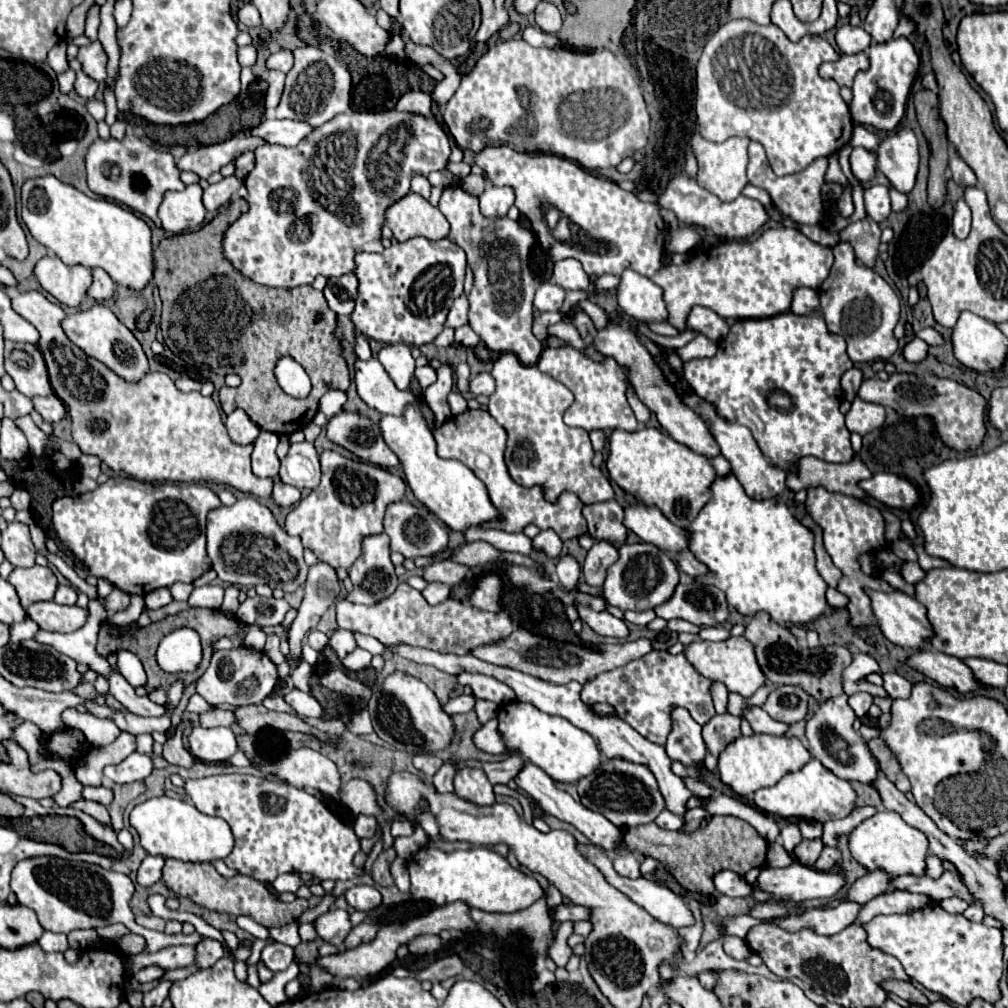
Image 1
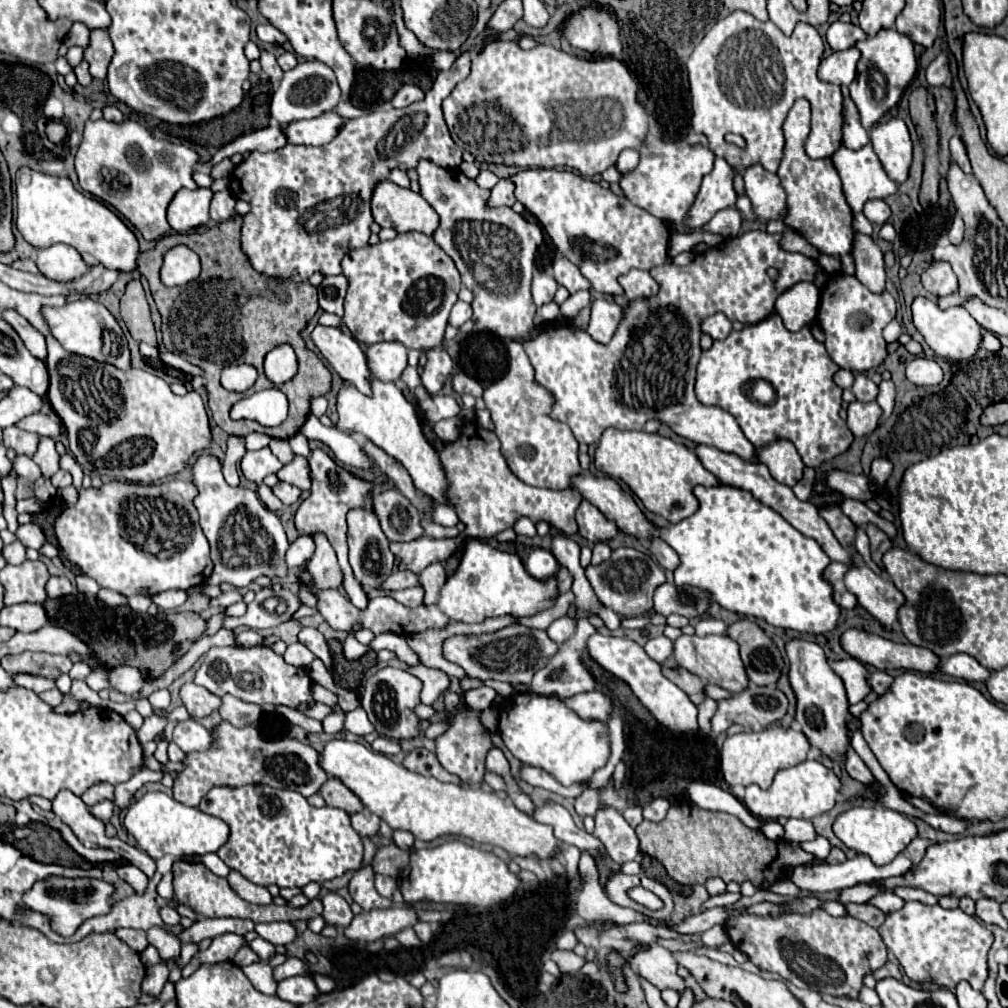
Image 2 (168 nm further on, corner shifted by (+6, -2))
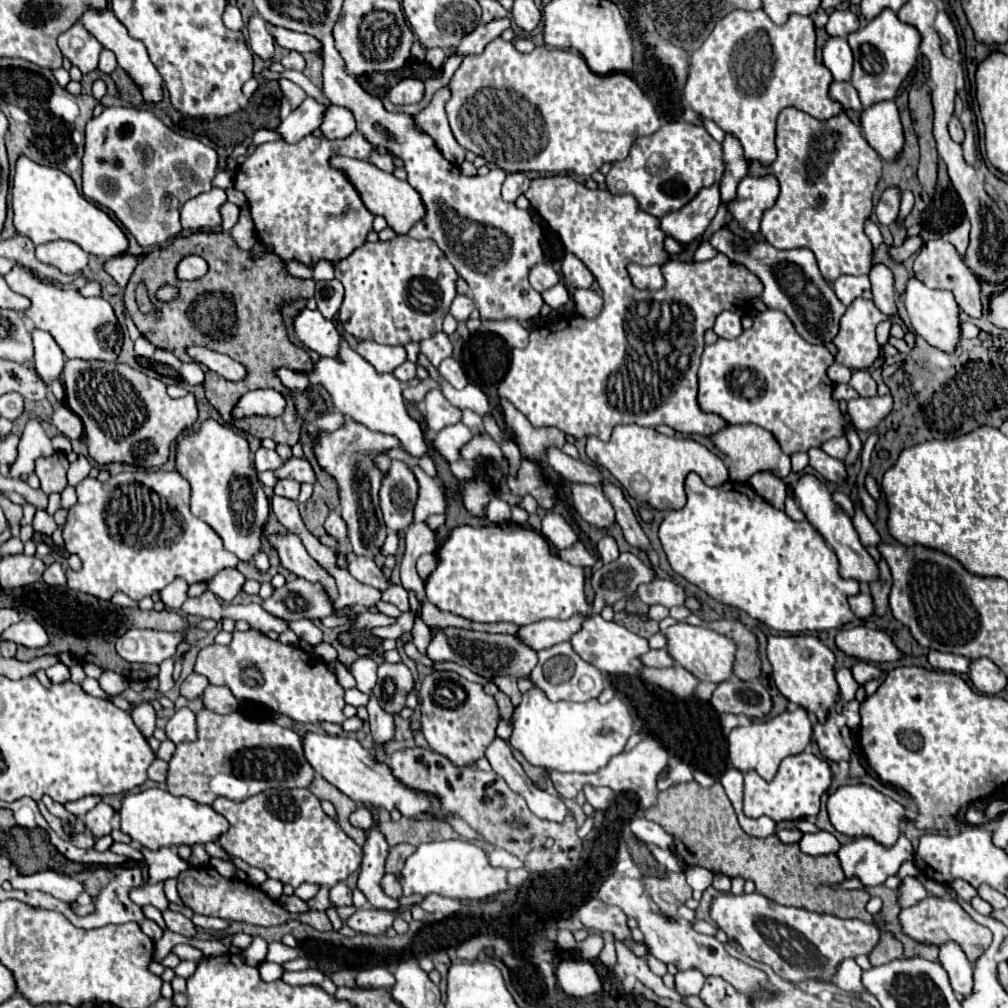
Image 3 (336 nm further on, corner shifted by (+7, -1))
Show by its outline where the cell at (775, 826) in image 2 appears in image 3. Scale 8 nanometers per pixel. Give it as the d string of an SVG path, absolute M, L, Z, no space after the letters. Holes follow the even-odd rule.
M791 828L791 830L777 830L777 836L779 836L779 840L785 842L785 844L795 844L795 842L801 840L803 832L797 830L797 828Z

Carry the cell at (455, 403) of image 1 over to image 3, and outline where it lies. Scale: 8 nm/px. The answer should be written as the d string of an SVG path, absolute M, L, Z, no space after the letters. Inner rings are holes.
M439 388L435 390L429 390L427 396L425 396L425 420L427 420L427 426L435 432L443 430L445 426L451 426L451 424L457 424L461 420L461 410L455 408L453 404L449 404L449 400L441 394Z

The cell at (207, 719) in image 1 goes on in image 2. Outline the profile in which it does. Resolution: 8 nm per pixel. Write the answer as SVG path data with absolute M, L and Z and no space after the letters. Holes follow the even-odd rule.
M188 683L180 689L180 697L182 703L186 705L190 717L200 719L200 717L208 717L212 711L218 711L222 701L216 695L210 695L210 691L206 691L204 687L198 687L194 683Z

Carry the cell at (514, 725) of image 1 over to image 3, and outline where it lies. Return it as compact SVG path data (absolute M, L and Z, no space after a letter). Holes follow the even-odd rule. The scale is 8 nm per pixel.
M533 686L523 694L523 700L513 714L513 734L509 744L517 748L533 766L557 772L591 774L607 766L611 756L625 750L631 728L631 710L621 700L611 700L605 704L601 704L597 698L587 702L553 702L541 688Z

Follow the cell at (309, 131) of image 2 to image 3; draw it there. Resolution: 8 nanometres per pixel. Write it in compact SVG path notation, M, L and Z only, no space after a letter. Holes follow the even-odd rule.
M331 106L329 114L325 114L325 122L321 124L321 130L329 140L339 140L351 136L357 130L357 122L351 110L341 106Z

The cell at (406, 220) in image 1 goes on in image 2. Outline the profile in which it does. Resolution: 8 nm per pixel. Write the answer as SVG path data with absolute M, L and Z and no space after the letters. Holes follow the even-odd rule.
M382 181L374 189L372 217L380 227L390 227L396 233L418 231L432 235L440 225L440 217L422 195L392 181Z

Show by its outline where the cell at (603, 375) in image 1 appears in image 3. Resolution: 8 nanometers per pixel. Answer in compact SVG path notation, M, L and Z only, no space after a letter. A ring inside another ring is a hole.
M555 174L535 178L525 196L541 218L545 218L545 222L561 236L567 252L573 252L593 272L605 304L601 314L593 320L571 316L547 328L533 330L527 348L515 348L511 352L509 372L499 384L499 396L523 412L535 428L553 426L573 438L599 436L601 440L609 440L611 430L617 424L639 424L651 428L667 424L681 434L701 436L709 436L717 426L725 426L723 418L717 418L717 414L705 414L697 404L697 368L703 352L703 334L715 324L721 312L741 312L743 308L749 308L747 300L761 296L761 282L757 282L753 274L729 266L729 258L717 254L707 262L669 260L663 268L667 278L665 288L655 292L639 290L627 274L627 264L663 264L667 252L663 250L665 234L657 230L659 218L655 218L653 226L653 216L639 210L631 194L615 196L609 194L609 190L589 190L571 176ZM625 226L633 226L631 240L627 238L629 230L625 230Z

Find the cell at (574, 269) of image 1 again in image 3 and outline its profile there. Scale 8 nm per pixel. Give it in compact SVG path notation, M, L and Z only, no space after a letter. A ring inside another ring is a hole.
M575 254L565 256L565 260L561 264L561 272L563 272L569 288L573 288L573 286L591 288L595 282L595 276L589 272L589 268Z

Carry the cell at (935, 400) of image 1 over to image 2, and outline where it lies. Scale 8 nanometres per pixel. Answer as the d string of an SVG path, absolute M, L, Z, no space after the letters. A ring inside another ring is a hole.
M858 375L856 381L854 381L854 385L852 385L852 393L856 395L858 401L864 401L864 403L868 403L868 401L876 401L878 385L876 385L870 377L866 377L866 375Z

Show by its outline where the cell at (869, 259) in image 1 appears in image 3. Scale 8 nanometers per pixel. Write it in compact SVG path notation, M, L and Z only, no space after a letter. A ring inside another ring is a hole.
M877 264L869 270L871 278L871 290L873 290L873 302L885 316L897 316L897 304L895 304L895 290L893 290L893 274L887 266Z

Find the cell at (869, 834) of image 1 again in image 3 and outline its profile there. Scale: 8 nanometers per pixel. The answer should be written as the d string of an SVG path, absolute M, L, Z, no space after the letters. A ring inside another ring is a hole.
M845 784L839 786L827 800L827 810L829 810L829 818L833 822L833 826L847 834L847 836L855 836L861 838L865 834L869 834L871 838L877 838L877 842L891 846L897 838L899 838L899 826L905 818L905 808L895 802L893 798L881 794L879 790L867 786L867 784Z

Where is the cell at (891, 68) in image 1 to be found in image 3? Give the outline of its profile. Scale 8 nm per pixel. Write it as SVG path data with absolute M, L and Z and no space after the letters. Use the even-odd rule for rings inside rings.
M885 8L879 16L869 20L863 28L849 34L849 46L855 56L851 84L859 92L863 106L871 106L873 102L893 100L899 86L914 69L921 44L921 34L915 26L905 24L897 18L897 14Z

